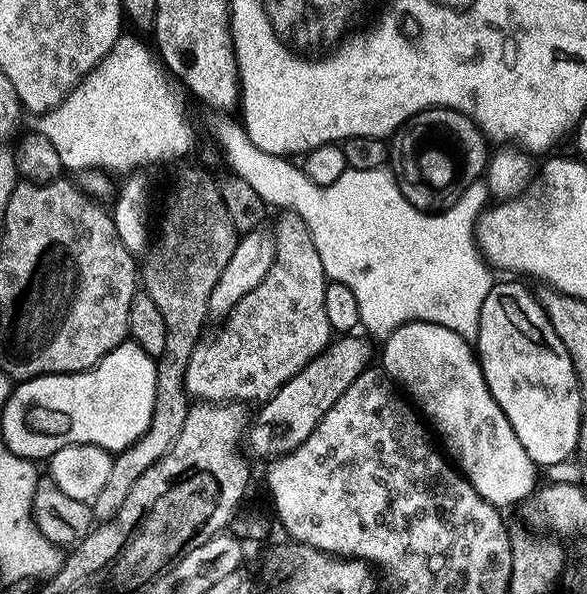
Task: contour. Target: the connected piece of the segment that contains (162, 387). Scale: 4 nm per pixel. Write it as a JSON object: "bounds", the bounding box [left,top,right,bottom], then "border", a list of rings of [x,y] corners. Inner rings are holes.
{"bounds":[93,167,239,521],"border":[[[199,167],[177,168],[163,216],[159,219],[159,236],[156,239],[154,236],[141,259],[142,290],[153,297],[153,305],[161,309],[165,321],[165,353],[158,355],[155,364],[157,385],[153,417],[149,429],[145,429],[133,445],[112,458],[105,489],[101,489],[93,500],[96,520],[106,521],[115,516],[125,497],[129,497],[129,489],[133,489],[137,477],[141,477],[149,465],[161,461],[173,441],[181,437],[181,425],[185,425],[189,406],[189,397],[183,389],[183,374],[203,333],[203,322],[209,319],[207,302],[213,293],[213,285],[217,285],[225,265],[229,265],[229,257],[233,257],[233,249],[239,240],[225,209],[218,182],[214,178],[211,180]]]}

